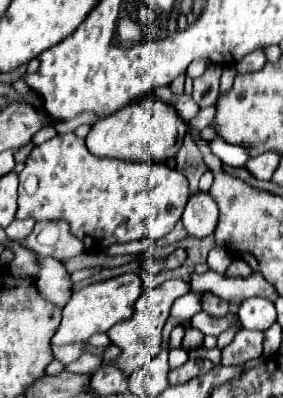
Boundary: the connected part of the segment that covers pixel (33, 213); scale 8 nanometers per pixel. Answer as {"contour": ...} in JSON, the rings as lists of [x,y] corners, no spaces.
{"contour":[[[66,133],[66,135],[56,135],[54,139],[38,145],[32,149],[32,153],[26,159],[26,167],[24,171],[18,175],[18,211],[16,211],[16,219],[36,219],[36,221],[52,221],[52,219],[62,219],[66,223],[70,223],[72,235],[78,237],[88,253],[98,253],[104,251],[108,245],[114,243],[130,243],[130,241],[140,241],[140,239],[160,239],[166,233],[170,233],[176,225],[176,221],[182,217],[184,205],[188,201],[188,179],[184,177],[184,173],[180,173],[178,169],[170,169],[166,163],[154,163],[154,161],[142,161],[142,163],[132,163],[132,161],[120,161],[120,159],[102,159],[102,157],[94,157],[86,145],[84,139],[78,139],[74,133]]]}

